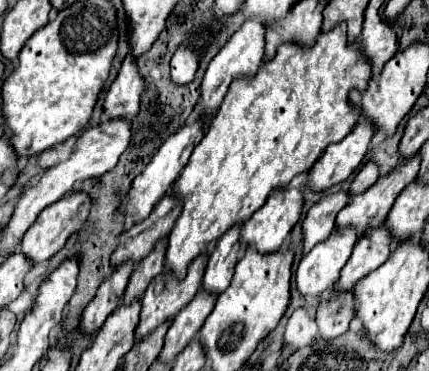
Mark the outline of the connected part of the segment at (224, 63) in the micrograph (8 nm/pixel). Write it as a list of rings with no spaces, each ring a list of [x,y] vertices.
[[[245,19],[241,29],[229,39],[229,43],[211,59],[205,77],[201,81],[201,99],[197,109],[201,111],[203,119],[211,119],[213,113],[219,109],[223,97],[229,91],[229,85],[241,77],[253,77],[259,67],[263,65],[263,45],[265,45],[265,25],[261,19]]]

